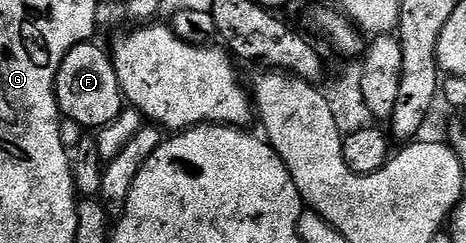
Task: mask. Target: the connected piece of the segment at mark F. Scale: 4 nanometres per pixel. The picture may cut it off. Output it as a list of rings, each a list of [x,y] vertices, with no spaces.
[[[89,40],[70,48],[70,52],[62,60],[56,77],[56,99],[64,118],[69,118],[85,128],[103,128],[115,120],[124,109],[126,99],[120,91],[116,69],[109,51],[95,46]]]

